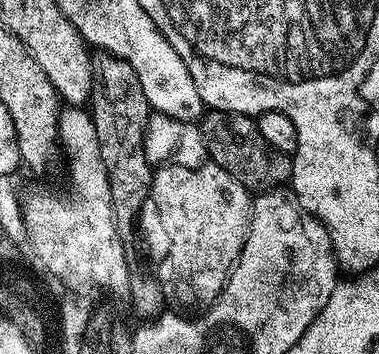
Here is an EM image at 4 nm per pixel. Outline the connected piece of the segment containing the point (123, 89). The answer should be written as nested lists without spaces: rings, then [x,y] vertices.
[[[107,54],[97,55],[92,62],[92,74],[94,85],[90,101],[90,115],[98,138],[98,150],[102,154],[102,162],[106,166],[106,178],[110,182],[110,206],[114,210],[114,226],[118,230],[118,238],[122,242],[122,250],[126,256],[130,304],[140,312],[148,312],[144,314],[156,314],[165,307],[166,297],[160,289],[155,275],[151,271],[144,272],[144,256],[140,253],[140,236],[136,233],[136,219],[139,218],[144,204],[146,208],[149,203],[152,191],[154,168],[149,164],[144,149],[144,131],[148,125],[150,109],[146,102],[146,94],[142,94],[142,82],[138,82],[138,74],[134,74],[134,70],[130,70],[130,66],[125,60],[119,60],[116,56]]]

